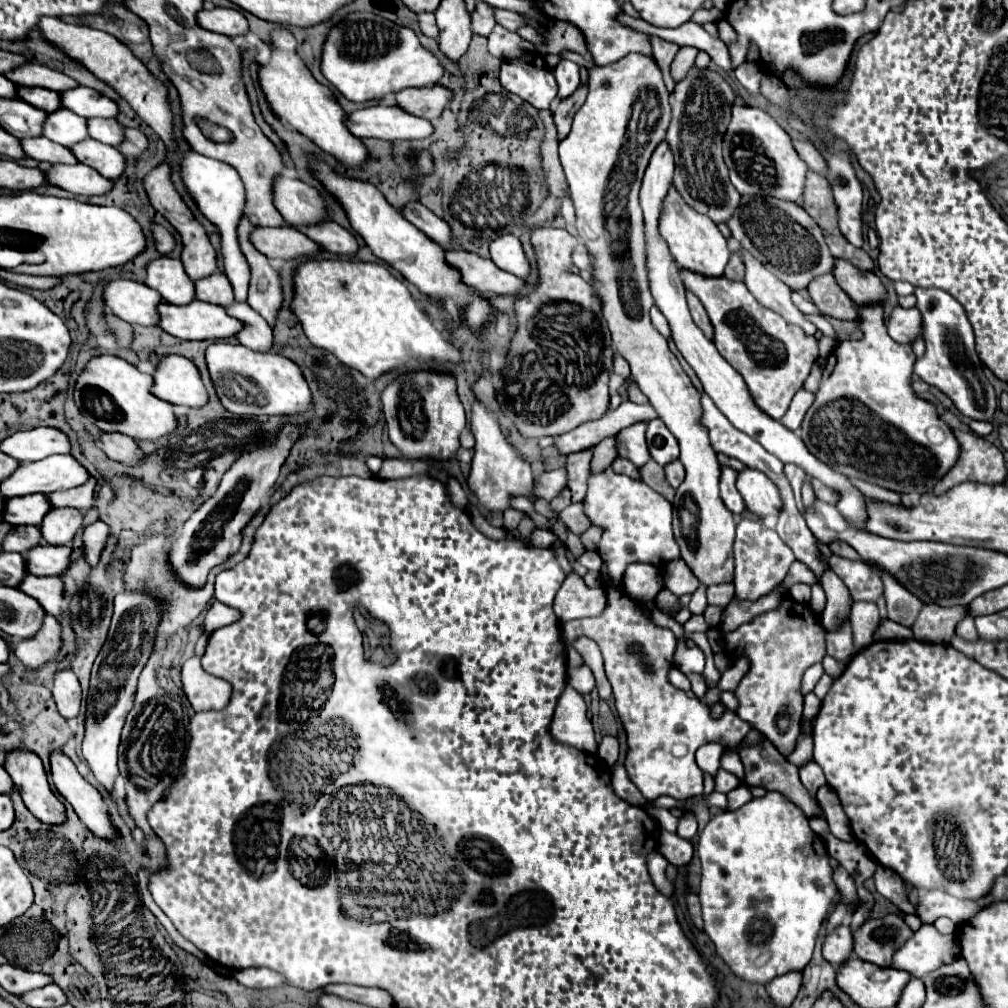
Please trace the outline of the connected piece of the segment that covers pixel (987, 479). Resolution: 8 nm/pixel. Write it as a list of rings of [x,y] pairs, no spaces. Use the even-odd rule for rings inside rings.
[[[955,429],[957,439],[961,441],[961,457],[957,465],[935,485],[933,493],[943,495],[951,487],[965,483],[965,481],[977,481],[987,485],[1001,485],[1007,477],[1007,467],[1003,461],[1003,451],[989,443],[987,439],[973,435],[971,431]]]

